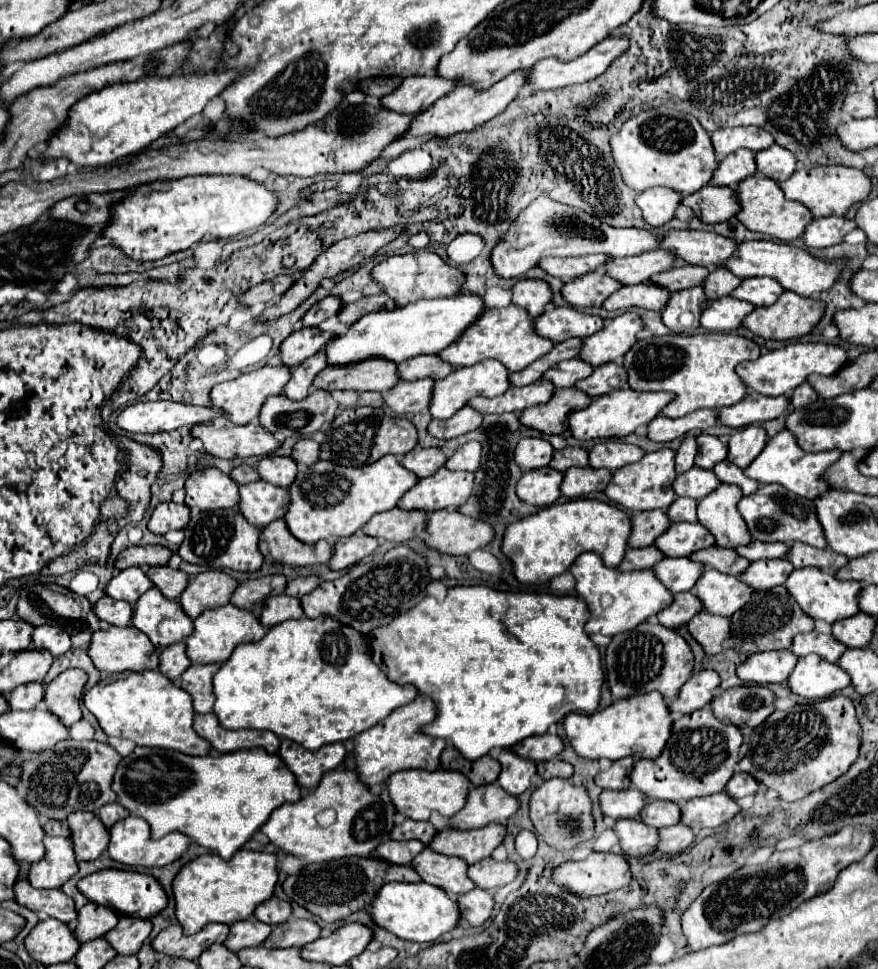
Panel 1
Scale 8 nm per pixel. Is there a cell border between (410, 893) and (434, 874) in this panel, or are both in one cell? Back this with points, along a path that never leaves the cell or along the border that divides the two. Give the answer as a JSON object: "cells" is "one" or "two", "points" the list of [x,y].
{"cells":"two","points":[[421,881],[425,882],[426,884],[437,886],[438,888],[445,890],[446,894],[449,894],[451,895],[451,897],[456,898]]}

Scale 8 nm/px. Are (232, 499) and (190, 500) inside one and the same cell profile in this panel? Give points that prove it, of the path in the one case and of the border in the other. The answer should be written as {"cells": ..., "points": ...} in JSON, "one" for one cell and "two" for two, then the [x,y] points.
{"cells":"one","points":[[195,503]]}

